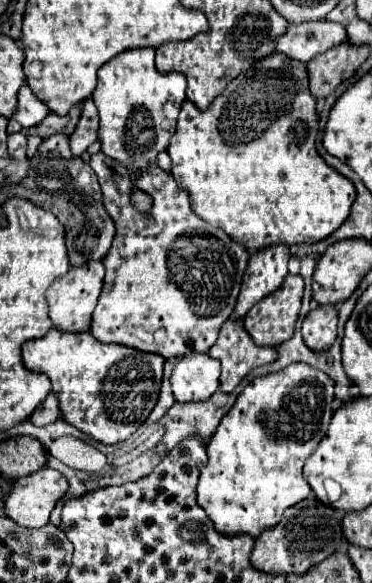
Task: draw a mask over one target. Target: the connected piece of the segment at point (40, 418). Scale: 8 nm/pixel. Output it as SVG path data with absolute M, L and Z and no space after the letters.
M49 393L47 399L33 411L33 415L29 419L39 427L53 423L55 419L59 419L59 405L57 403L59 401L55 399L55 393Z

